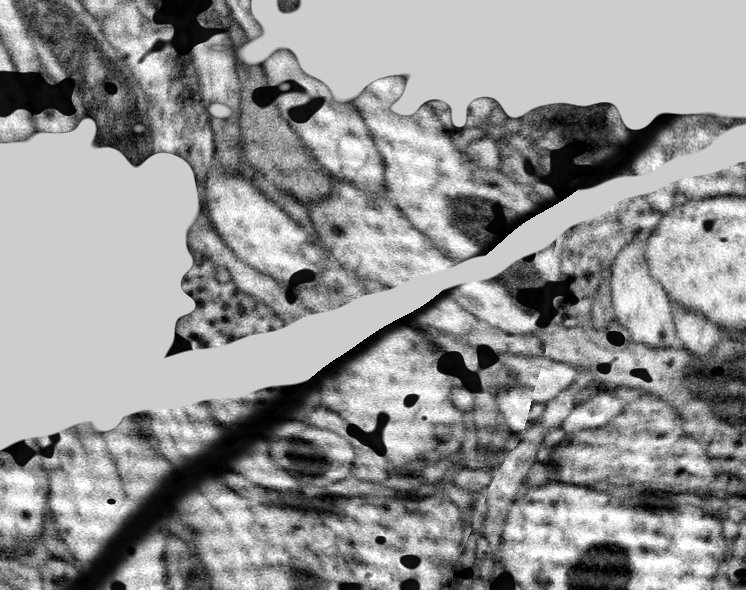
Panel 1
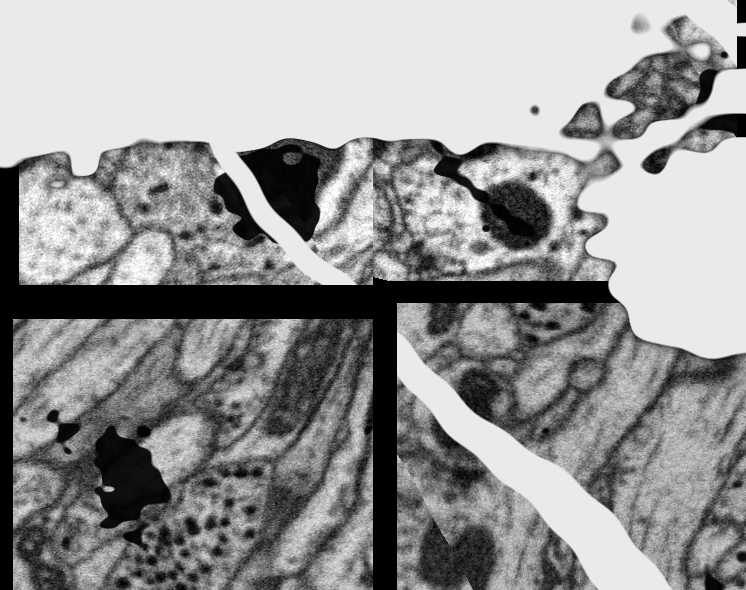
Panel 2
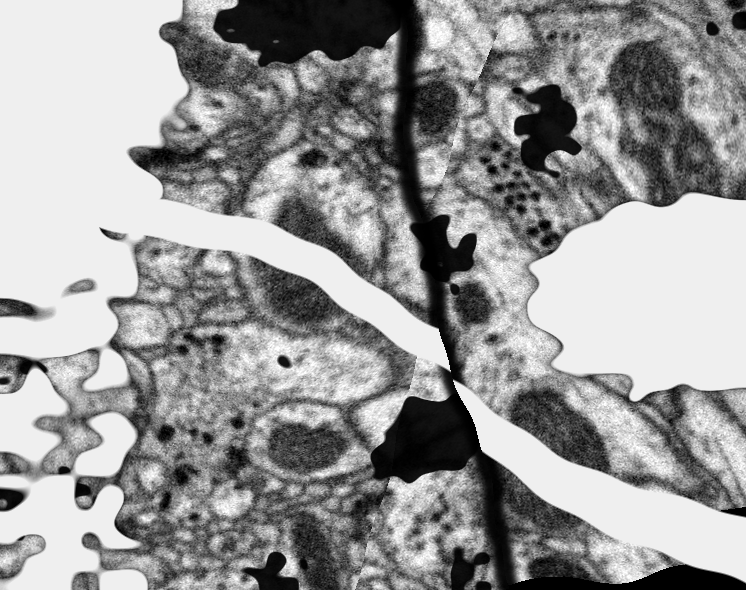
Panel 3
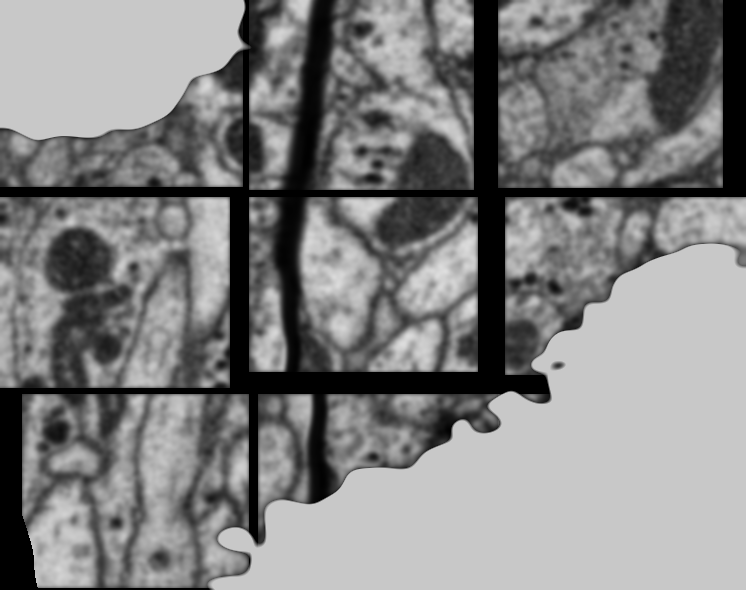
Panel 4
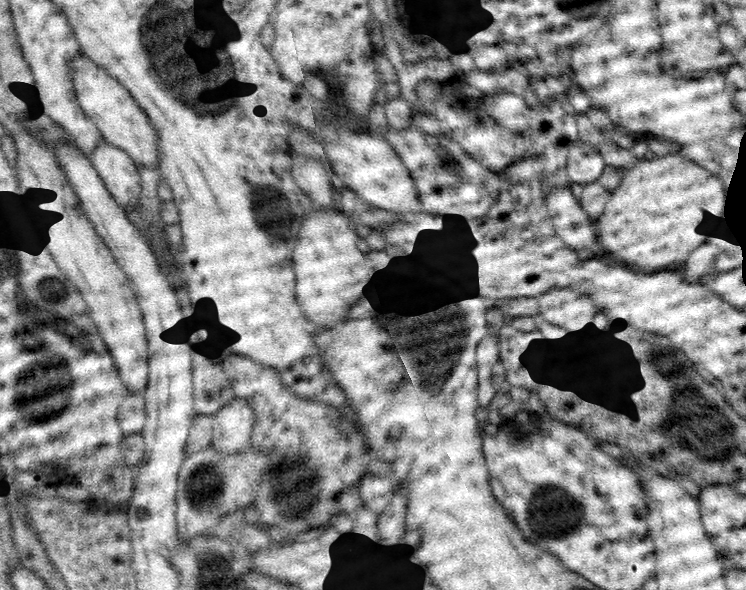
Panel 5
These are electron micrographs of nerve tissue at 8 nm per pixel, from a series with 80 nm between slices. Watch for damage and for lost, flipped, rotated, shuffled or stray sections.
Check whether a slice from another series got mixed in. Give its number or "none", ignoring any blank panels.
none

